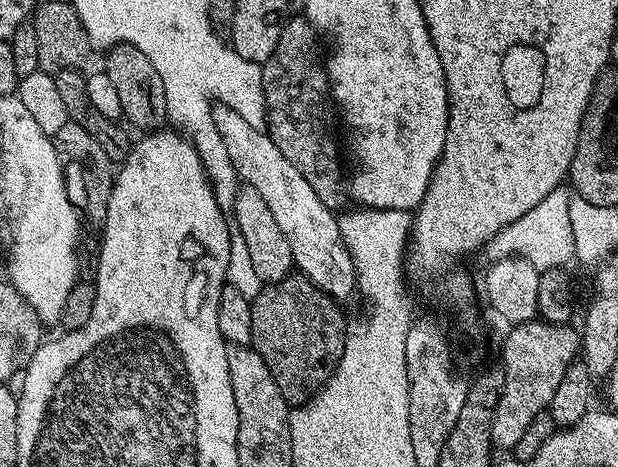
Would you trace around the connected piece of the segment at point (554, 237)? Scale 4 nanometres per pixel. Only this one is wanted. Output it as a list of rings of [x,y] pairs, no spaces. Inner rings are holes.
[[[566,188],[551,191],[534,210],[527,211],[522,218],[505,225],[481,250],[488,264],[507,257],[527,259],[538,272],[558,269],[574,260],[574,239],[571,232],[570,192]]]

